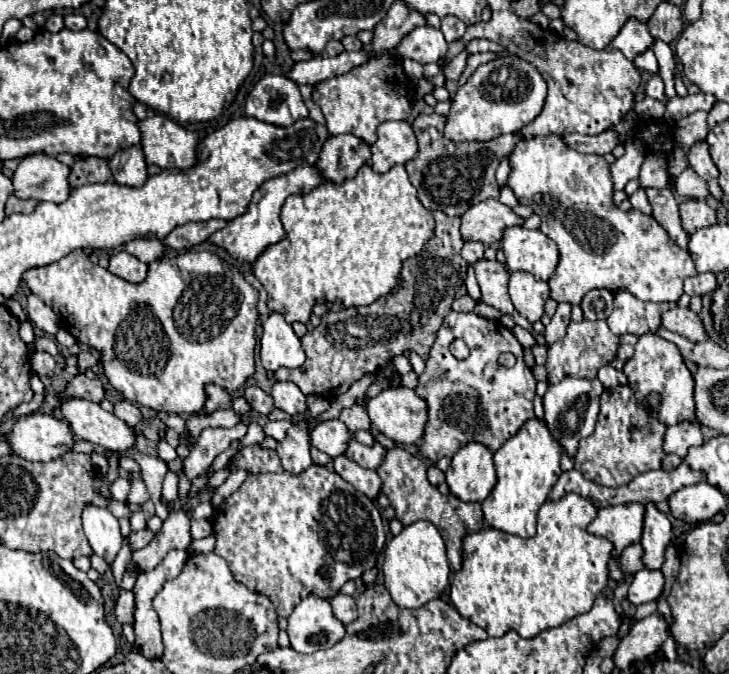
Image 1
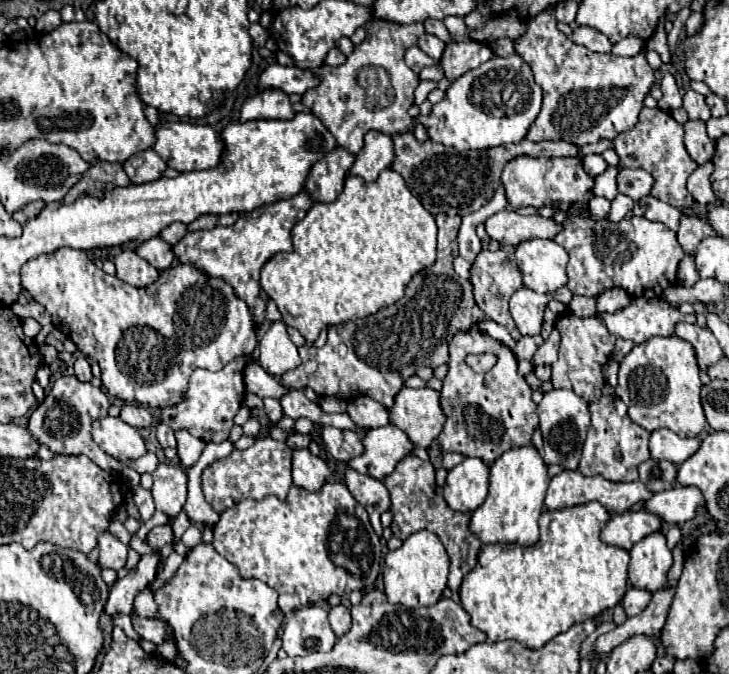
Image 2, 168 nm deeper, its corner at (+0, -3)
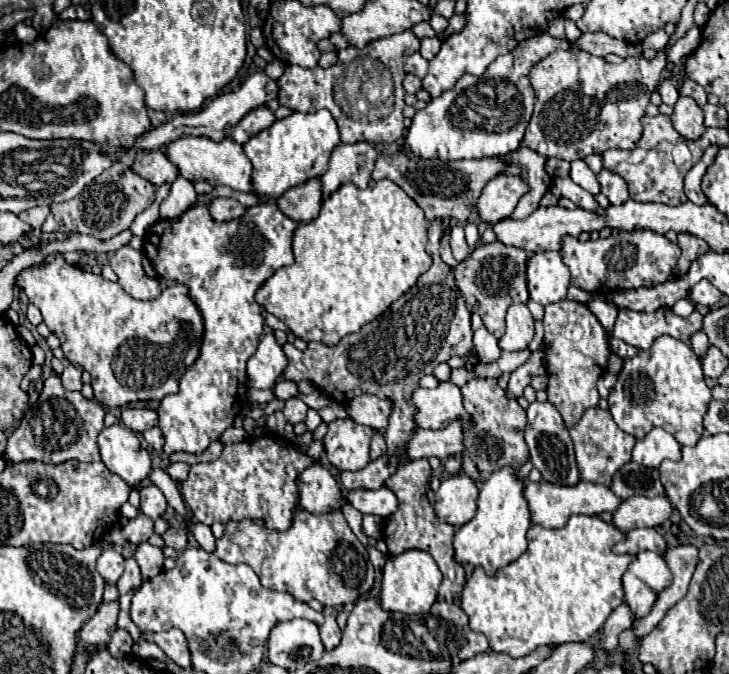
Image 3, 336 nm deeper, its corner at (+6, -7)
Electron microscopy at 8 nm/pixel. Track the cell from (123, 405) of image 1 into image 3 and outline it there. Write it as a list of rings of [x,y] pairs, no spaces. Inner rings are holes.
[[[125,409],[121,413],[121,421],[131,431],[143,433],[143,431],[147,431],[147,429],[157,425],[157,413],[149,411],[149,409]]]

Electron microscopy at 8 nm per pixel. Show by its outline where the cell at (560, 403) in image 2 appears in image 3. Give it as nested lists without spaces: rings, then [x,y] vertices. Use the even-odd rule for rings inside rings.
[[[535,401],[527,409],[527,421],[529,421],[529,427],[525,427],[525,441],[531,451],[531,461],[541,471],[543,479],[557,485],[575,485],[579,481],[579,471],[575,463],[573,441],[557,407],[551,405],[549,401],[545,403]]]

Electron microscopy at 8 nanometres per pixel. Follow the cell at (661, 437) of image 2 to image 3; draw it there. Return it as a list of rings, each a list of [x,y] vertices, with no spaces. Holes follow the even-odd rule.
[[[661,427],[653,429],[643,439],[639,439],[633,449],[633,461],[641,463],[645,467],[657,469],[665,459],[679,461],[681,445],[677,443],[677,439],[671,433],[667,433]]]

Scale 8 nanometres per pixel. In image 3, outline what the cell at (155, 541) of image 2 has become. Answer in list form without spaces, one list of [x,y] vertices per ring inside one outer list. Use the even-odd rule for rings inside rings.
[[[169,527],[161,537],[165,541],[165,547],[173,547],[177,551],[183,551],[187,547],[187,531],[185,529]]]

